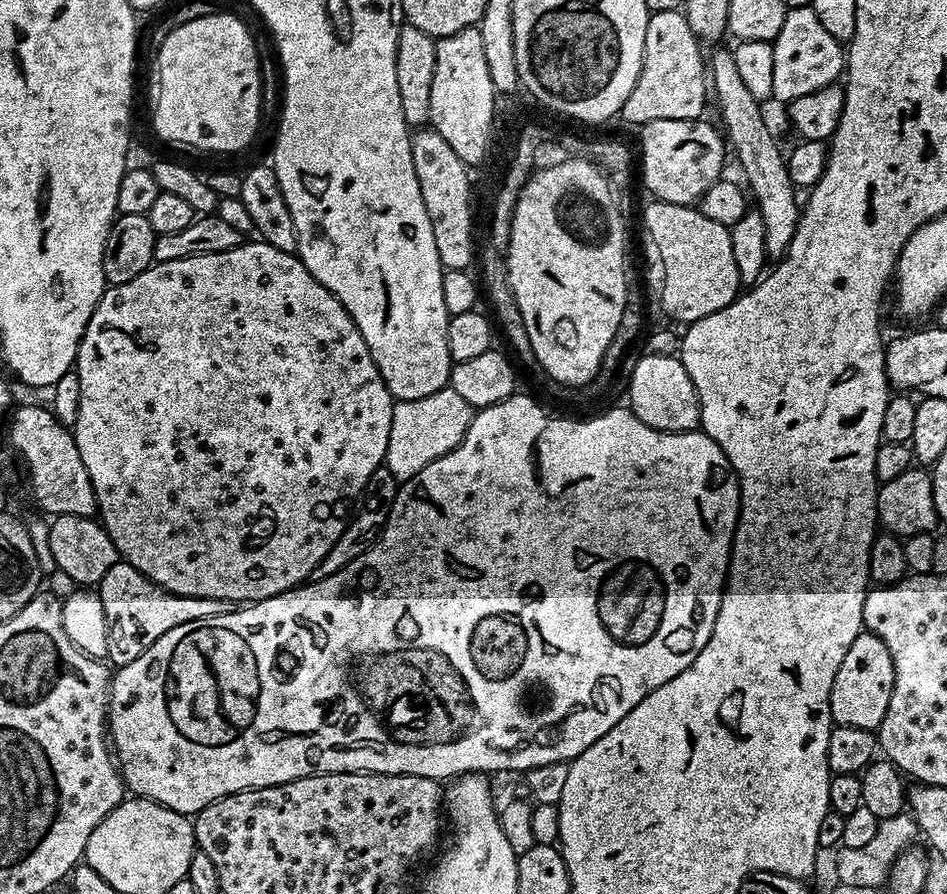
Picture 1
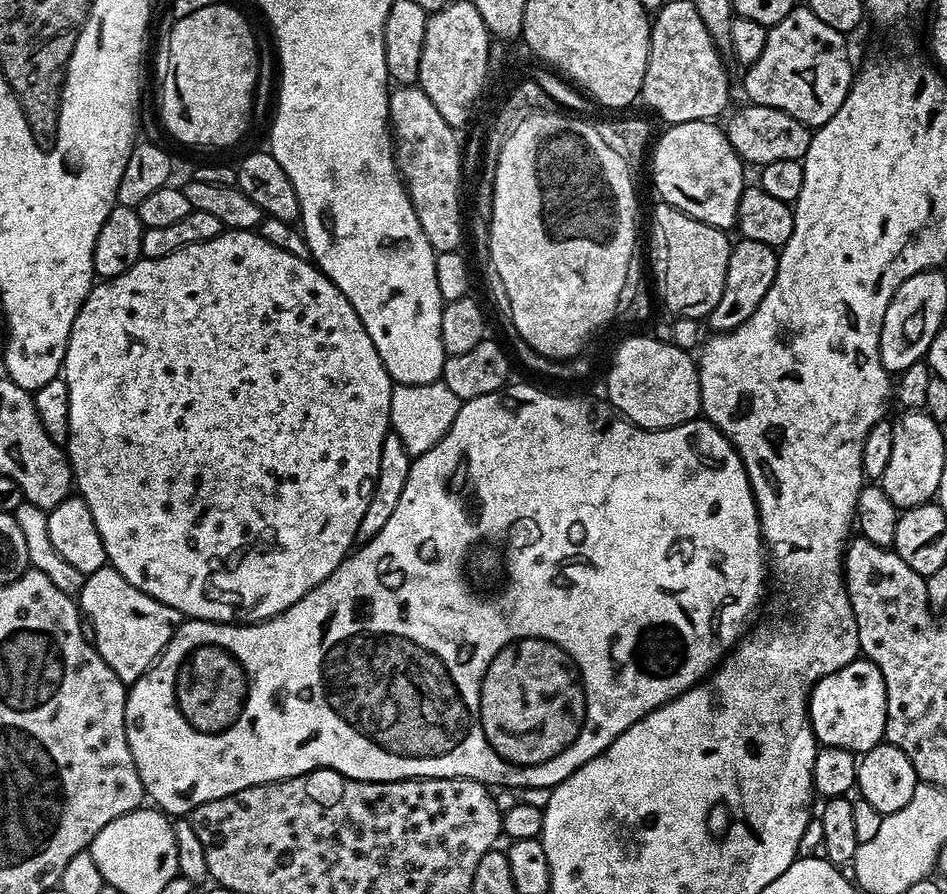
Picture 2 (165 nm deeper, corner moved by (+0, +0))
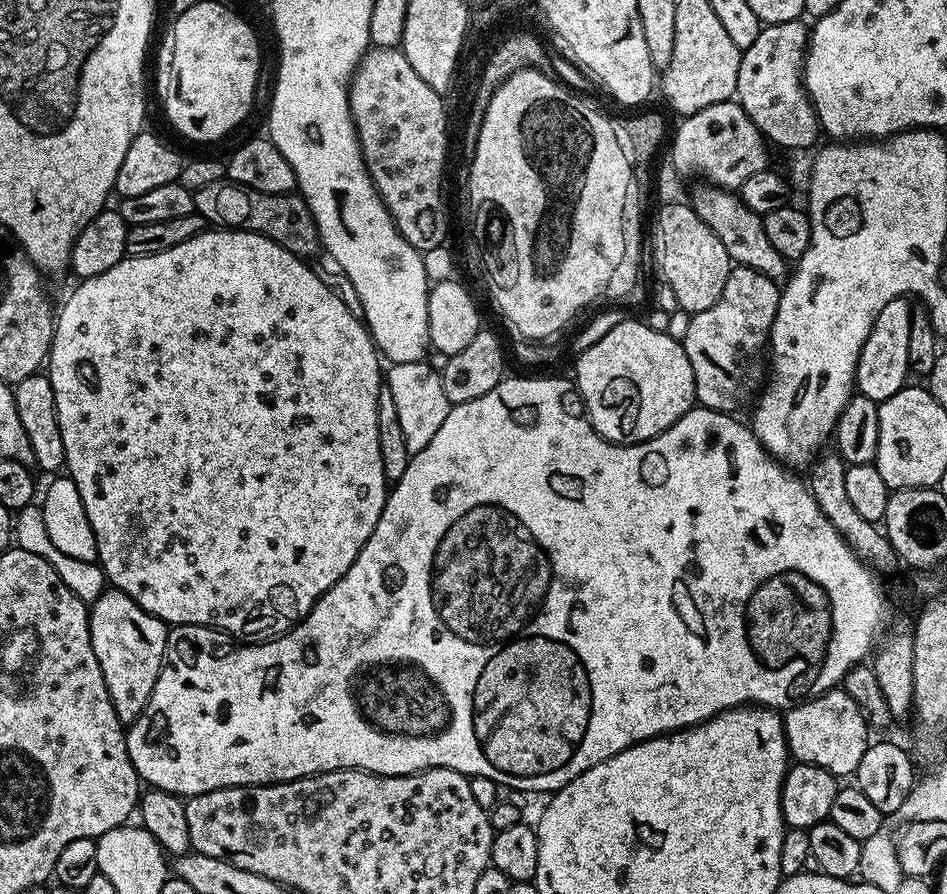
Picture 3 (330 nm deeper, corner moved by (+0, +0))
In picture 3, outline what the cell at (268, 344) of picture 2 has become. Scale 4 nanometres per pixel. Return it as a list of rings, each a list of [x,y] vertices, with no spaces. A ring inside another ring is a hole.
[[[205,230],[190,238],[186,242],[178,242],[178,246],[170,246],[170,250],[162,250],[158,254],[149,256],[125,255],[110,270],[98,274],[89,280],[80,280],[77,288],[68,296],[64,305],[59,305],[58,315],[54,320],[52,329],[52,347],[46,361],[46,375],[50,378],[50,386],[54,386],[54,402],[58,406],[58,426],[62,430],[62,446],[64,447],[64,463],[67,475],[72,477],[78,486],[78,494],[82,494],[82,506],[86,506],[86,518],[90,518],[90,526],[94,526],[94,538],[96,539],[96,558],[104,574],[107,583],[126,593],[146,614],[154,614],[154,618],[164,621],[169,626],[177,624],[201,624],[207,628],[219,628],[229,637],[244,636],[248,642],[263,642],[288,632],[306,618],[306,614],[318,602],[326,590],[350,570],[354,558],[366,546],[366,538],[374,534],[374,526],[378,526],[378,518],[384,509],[384,502],[388,499],[390,485],[384,477],[382,470],[382,450],[378,450],[378,394],[382,387],[382,357],[368,333],[367,327],[322,282],[322,278],[315,271],[312,273],[307,268],[301,257],[295,256],[290,250],[278,246],[270,238],[266,238],[257,232],[238,232],[235,230]]]

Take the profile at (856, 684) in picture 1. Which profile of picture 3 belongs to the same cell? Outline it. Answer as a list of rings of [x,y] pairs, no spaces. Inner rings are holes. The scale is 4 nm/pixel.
[[[840,686],[787,709],[782,719],[789,757],[801,764],[822,766],[822,770],[837,778],[851,777],[855,773],[870,743],[867,718],[862,714],[858,702]]]

